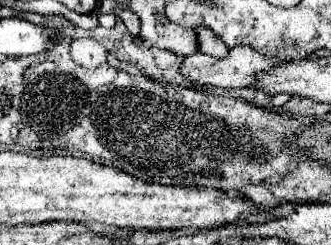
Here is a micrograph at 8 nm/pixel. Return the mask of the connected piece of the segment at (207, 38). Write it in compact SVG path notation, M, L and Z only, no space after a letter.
M204 25L194 27L194 31L198 37L198 51L212 55L212 57L226 57L228 47L222 43L222 39L218 39L218 35L214 35L214 31L210 31Z

